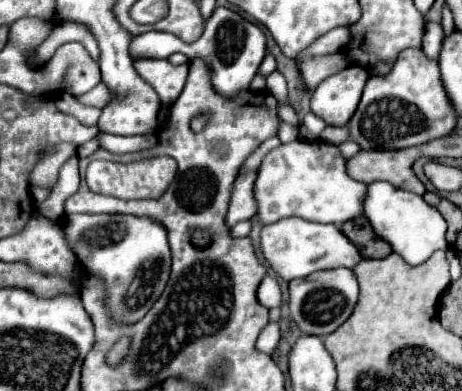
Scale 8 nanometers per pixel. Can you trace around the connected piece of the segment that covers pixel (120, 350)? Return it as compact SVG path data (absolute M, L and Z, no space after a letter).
M120 340L114 348L112 348L112 352L108 354L108 362L114 366L114 364L120 364L120 360L126 356L126 352L128 352L128 340Z

